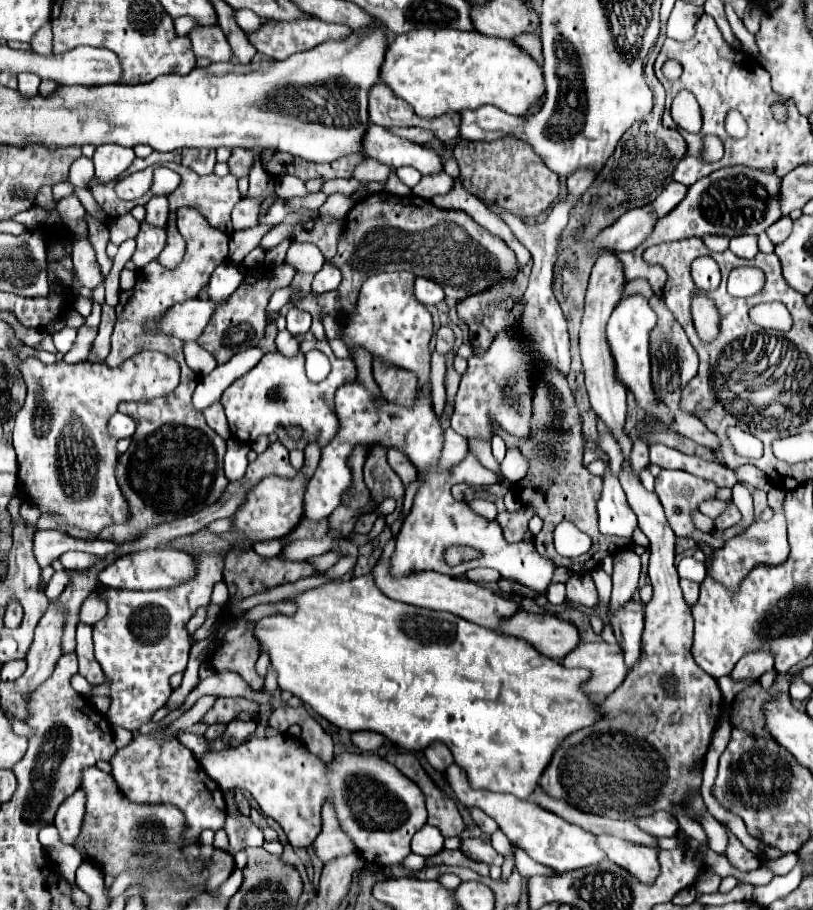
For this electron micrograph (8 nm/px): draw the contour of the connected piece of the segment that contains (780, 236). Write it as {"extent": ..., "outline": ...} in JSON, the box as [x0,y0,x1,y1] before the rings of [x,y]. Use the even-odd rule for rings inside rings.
{"extent":[766,217,792,245],"outline":[[[782,217],[782,219],[778,219],[778,223],[770,225],[766,233],[768,233],[770,241],[774,245],[778,245],[778,243],[782,243],[790,235],[790,227],[792,227],[792,219],[790,217]]]}

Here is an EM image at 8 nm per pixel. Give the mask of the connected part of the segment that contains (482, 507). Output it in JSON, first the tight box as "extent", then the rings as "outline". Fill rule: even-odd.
{"extent":[470,499,496,521],"outline":[[[474,499],[474,501],[470,501],[470,507],[472,507],[474,513],[478,513],[478,515],[490,519],[490,521],[496,519],[496,505],[494,505],[492,501],[486,501],[486,499]]]}

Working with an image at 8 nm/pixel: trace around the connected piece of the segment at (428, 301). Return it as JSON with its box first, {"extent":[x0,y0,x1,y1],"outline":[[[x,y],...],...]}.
{"extent":[414,277,444,305],"outline":[[[418,277],[414,287],[416,287],[414,293],[416,293],[418,301],[424,303],[424,305],[436,305],[436,303],[440,303],[440,301],[444,299],[444,291],[442,291],[442,287],[440,287],[436,281],[432,281],[432,279]]]}

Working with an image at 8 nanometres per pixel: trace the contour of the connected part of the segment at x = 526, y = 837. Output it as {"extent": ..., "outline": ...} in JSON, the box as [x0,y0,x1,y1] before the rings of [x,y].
{"extent":[444,765,606,871],"outline":[[[450,765],[446,769],[444,777],[446,777],[446,783],[450,785],[452,793],[456,795],[456,799],[462,805],[482,809],[488,817],[492,817],[498,823],[498,827],[510,839],[510,843],[514,847],[524,849],[536,863],[542,863],[542,865],[550,867],[552,871],[572,871],[572,869],[578,869],[578,867],[600,863],[606,857],[602,853],[602,849],[598,849],[594,835],[590,835],[582,827],[572,825],[572,823],[564,821],[562,817],[538,807],[532,801],[518,799],[514,795],[498,795],[498,793],[492,793],[492,791],[486,791],[486,789],[474,791],[468,785],[466,773],[458,765]]]}

